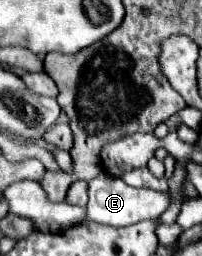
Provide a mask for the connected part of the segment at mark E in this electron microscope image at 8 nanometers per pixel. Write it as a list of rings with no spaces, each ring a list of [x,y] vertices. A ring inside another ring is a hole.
[[[101,172],[99,178],[87,180],[87,192],[89,192],[87,220],[109,226],[129,226],[141,220],[157,220],[159,214],[163,214],[173,202],[173,194],[169,190],[157,192],[151,188],[133,188],[127,186],[121,178],[109,176],[105,172]]]

